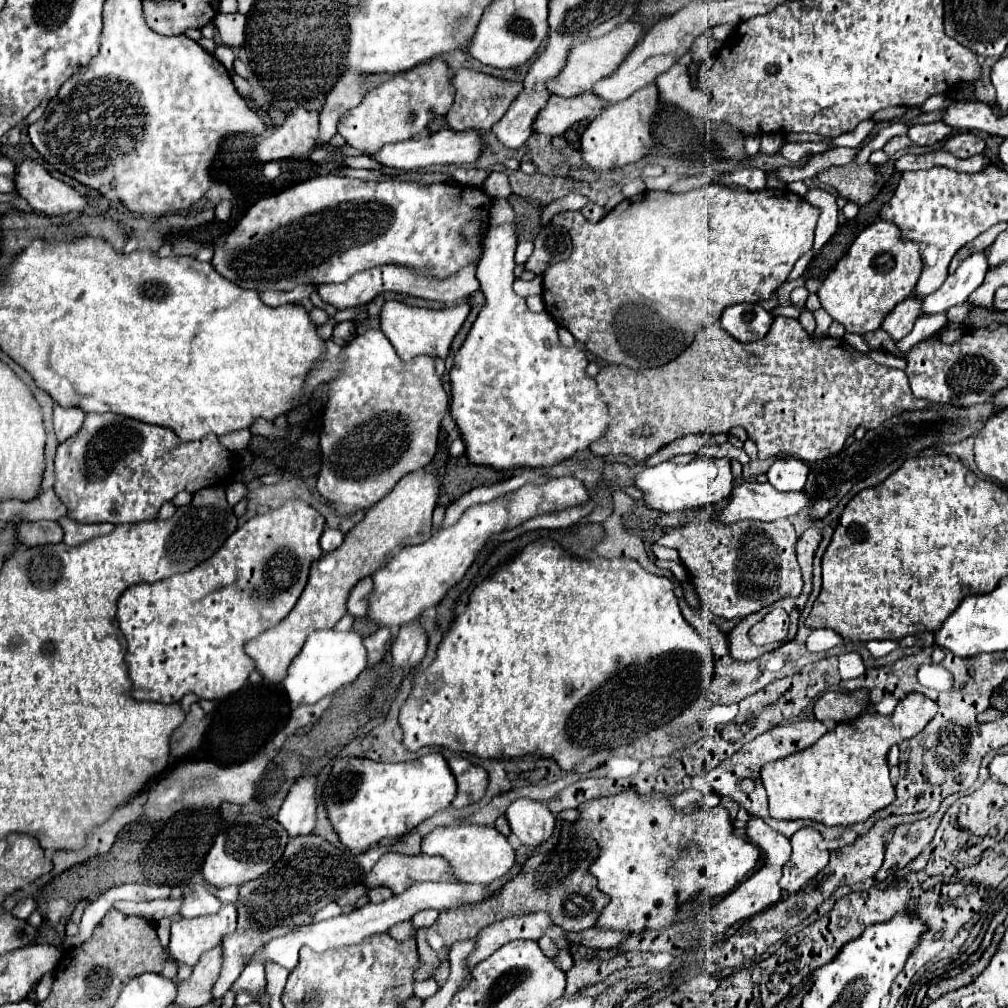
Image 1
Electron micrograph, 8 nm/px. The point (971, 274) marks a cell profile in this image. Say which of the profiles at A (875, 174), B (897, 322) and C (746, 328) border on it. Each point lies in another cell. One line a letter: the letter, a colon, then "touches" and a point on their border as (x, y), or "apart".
A: apart
B: touches (922, 306)
C: apart

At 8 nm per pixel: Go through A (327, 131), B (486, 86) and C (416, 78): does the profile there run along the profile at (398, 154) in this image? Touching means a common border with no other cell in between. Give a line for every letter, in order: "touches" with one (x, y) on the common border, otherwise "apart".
A: apart
B: touches (464, 129)
C: touches (394, 142)

